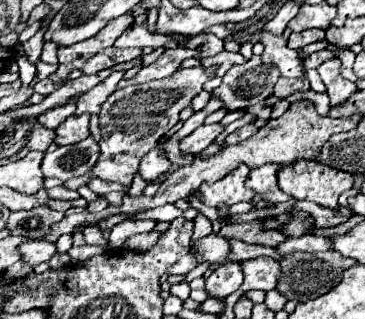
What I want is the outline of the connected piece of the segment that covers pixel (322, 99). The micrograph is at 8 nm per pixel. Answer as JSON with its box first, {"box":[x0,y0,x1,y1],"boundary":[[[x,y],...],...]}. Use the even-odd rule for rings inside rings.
{"box":[285,89,331,116],"boundary":[[[309,89],[308,91],[304,93],[303,92],[298,93],[298,95],[294,95],[294,97],[287,97],[285,99],[288,99],[290,103],[292,103],[292,101],[296,101],[296,99],[312,100],[315,105],[315,109],[317,113],[321,116],[327,116],[331,109],[331,106],[330,106],[329,97],[326,94],[327,94],[326,92],[318,93],[313,91],[312,89]]]}

